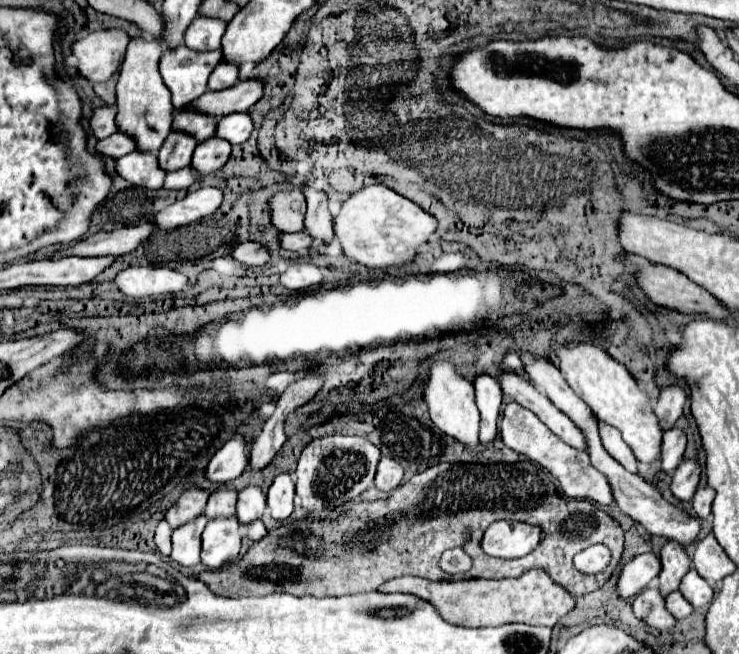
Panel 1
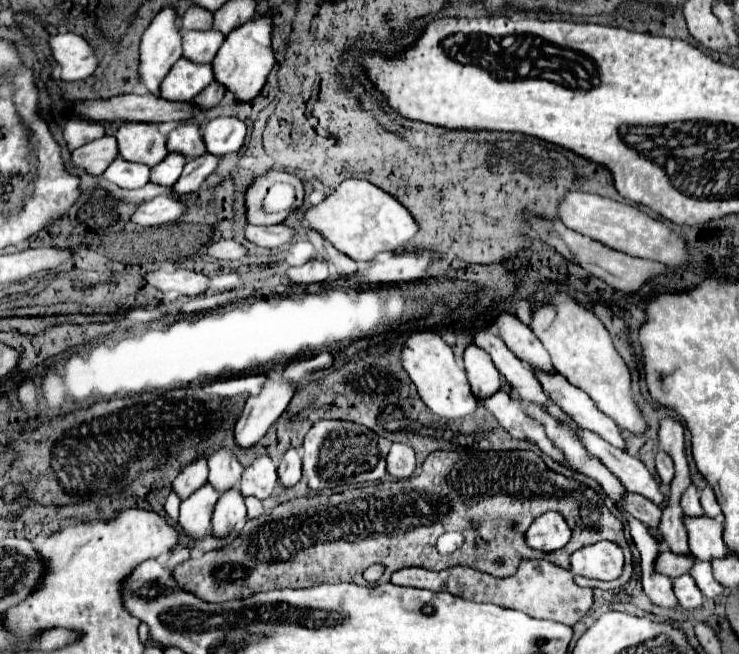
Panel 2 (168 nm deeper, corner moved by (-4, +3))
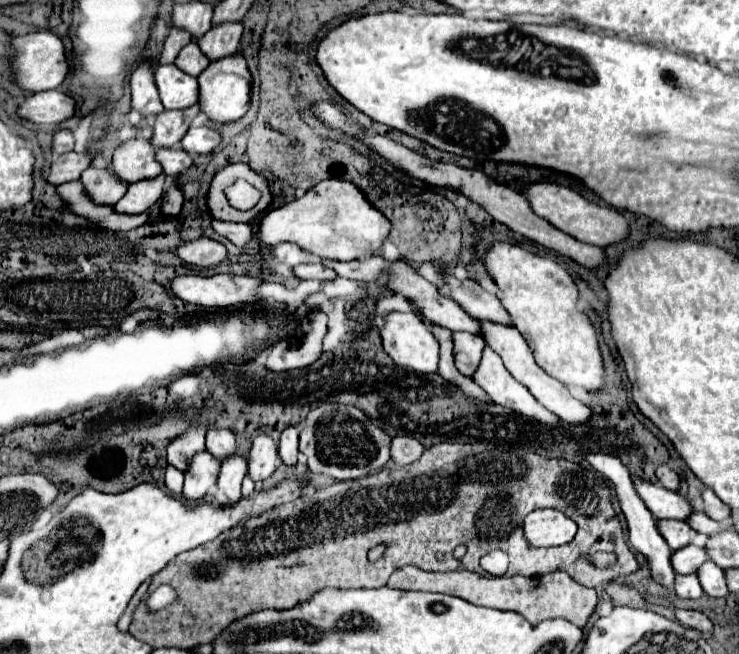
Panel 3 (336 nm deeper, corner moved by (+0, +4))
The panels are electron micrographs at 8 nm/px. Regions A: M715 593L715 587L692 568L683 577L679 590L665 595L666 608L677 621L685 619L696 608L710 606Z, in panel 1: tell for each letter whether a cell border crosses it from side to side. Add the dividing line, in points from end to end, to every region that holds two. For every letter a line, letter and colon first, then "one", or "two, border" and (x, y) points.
A: two, border (677, 590), (685, 599), (694, 609)

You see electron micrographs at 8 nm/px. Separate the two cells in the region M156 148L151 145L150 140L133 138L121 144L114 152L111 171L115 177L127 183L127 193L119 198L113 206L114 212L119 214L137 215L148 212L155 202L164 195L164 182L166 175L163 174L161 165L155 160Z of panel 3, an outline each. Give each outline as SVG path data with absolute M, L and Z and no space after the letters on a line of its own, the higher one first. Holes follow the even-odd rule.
M129 139L114 151L110 170L127 186L136 181L155 179L163 174L161 165L155 160L155 150L150 140Z
M161 174L155 179L136 181L128 186L127 193L119 198L113 206L114 212L119 214L137 215L148 212L155 202L164 195L166 175Z

